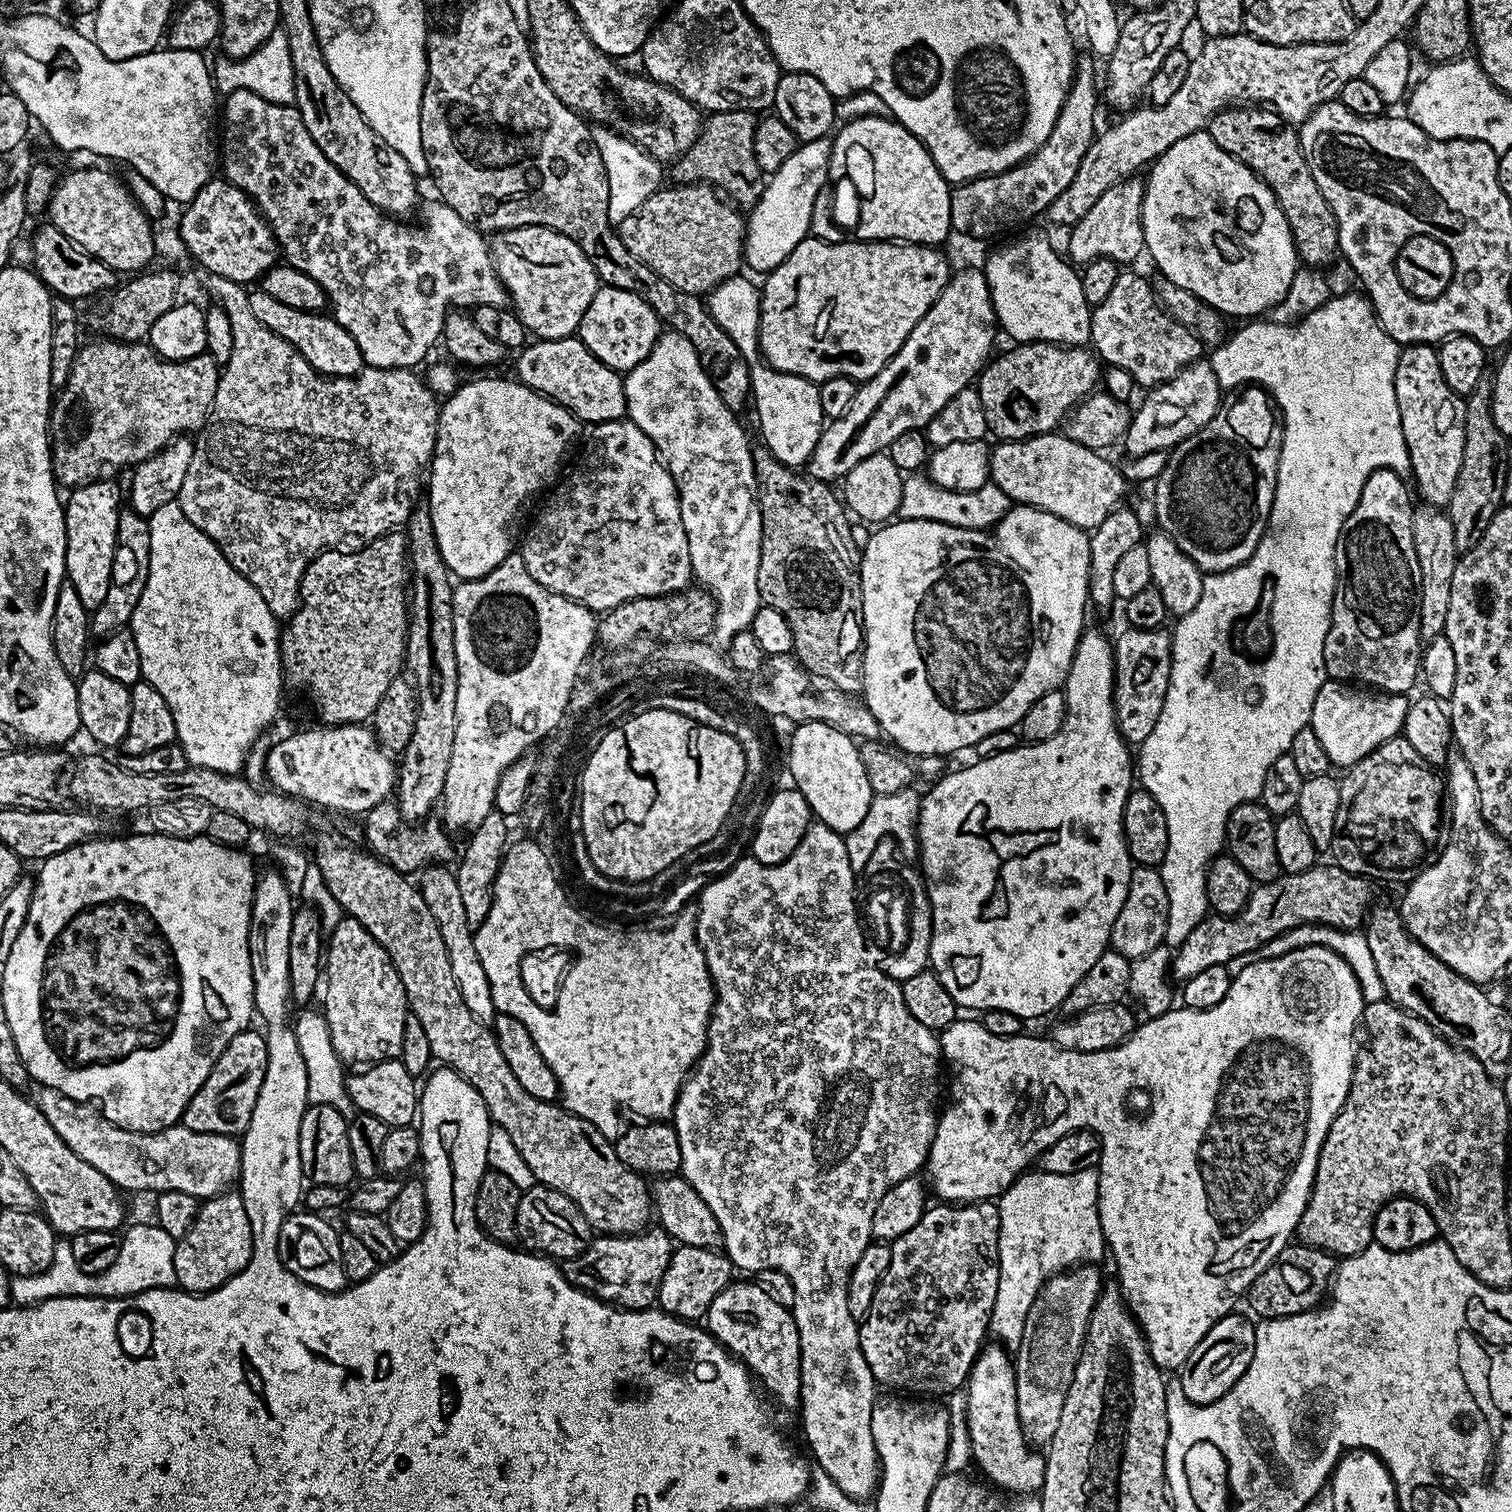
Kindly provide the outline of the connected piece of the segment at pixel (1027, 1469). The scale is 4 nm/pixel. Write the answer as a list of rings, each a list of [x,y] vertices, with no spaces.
[[[992,1343],[981,1348],[966,1385],[966,1419],[972,1459],[975,1467],[980,1467],[997,1489],[1009,1494],[1036,1494],[1044,1487],[1044,1456],[1031,1452],[1036,1450],[1030,1447],[1018,1418],[1013,1357],[999,1343]]]

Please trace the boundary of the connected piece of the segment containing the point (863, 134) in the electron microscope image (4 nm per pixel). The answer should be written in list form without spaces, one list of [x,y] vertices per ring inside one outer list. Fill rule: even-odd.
[[[879,114],[873,116],[860,116],[857,120],[852,120],[849,124],[841,123],[838,131],[831,137],[832,153],[830,154],[829,169],[844,168],[844,172],[848,175],[850,183],[856,187],[856,192],[861,196],[860,200],[860,217],[856,220],[856,232],[854,232],[857,240],[891,240],[893,242],[907,242],[910,244],[927,244],[929,246],[943,245],[943,240],[950,236],[952,232],[952,223],[950,222],[950,198],[952,197],[952,188],[943,174],[938,170],[938,166],[934,162],[934,158],[926,150],[926,146],[914,134],[910,134],[910,130],[906,130],[906,126],[902,126],[899,120],[889,118]]]

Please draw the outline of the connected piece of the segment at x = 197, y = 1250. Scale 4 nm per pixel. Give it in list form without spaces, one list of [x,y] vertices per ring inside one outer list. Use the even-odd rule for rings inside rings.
[[[225,1190],[218,1196],[207,1197],[197,1207],[195,1220],[186,1230],[184,1237],[177,1240],[174,1250],[176,1284],[185,1292],[195,1292],[197,1294],[213,1292],[215,1288],[237,1276],[250,1262],[251,1257],[252,1231],[250,1230],[250,1218],[246,1218],[246,1206],[242,1202],[239,1191]]]

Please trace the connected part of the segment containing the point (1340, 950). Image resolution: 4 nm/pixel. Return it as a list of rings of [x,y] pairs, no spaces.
[[[1303,924],[1295,927],[1294,930],[1283,932],[1278,938],[1264,943],[1256,950],[1248,951],[1232,958],[1225,964],[1225,968],[1231,976],[1237,976],[1248,965],[1253,965],[1256,961],[1262,961],[1270,957],[1280,957],[1282,954],[1293,952],[1295,949],[1305,948],[1308,945],[1322,945],[1327,949],[1334,950],[1355,972],[1358,978],[1360,989],[1362,990],[1365,1003],[1376,1002],[1385,999],[1382,980],[1378,977],[1377,967],[1374,963],[1374,956],[1370,951],[1368,940],[1361,931],[1355,929],[1343,929],[1326,927],[1324,924]]]

